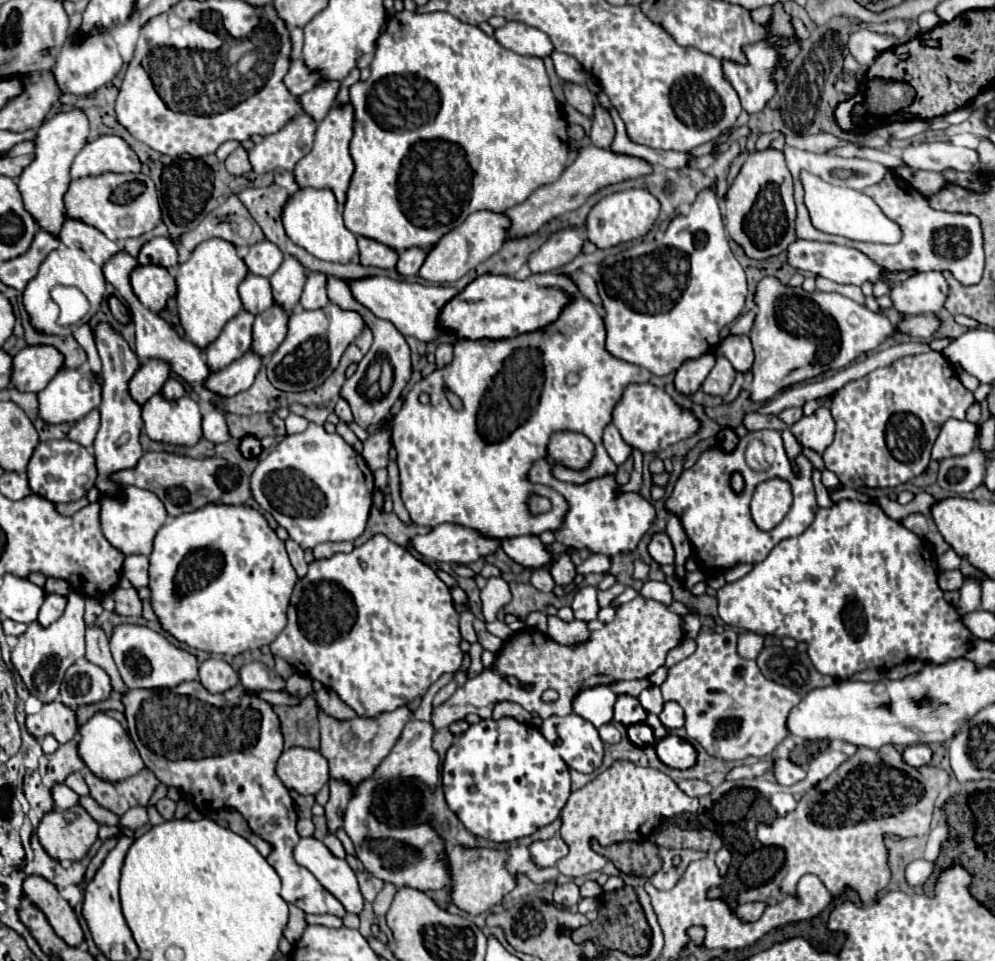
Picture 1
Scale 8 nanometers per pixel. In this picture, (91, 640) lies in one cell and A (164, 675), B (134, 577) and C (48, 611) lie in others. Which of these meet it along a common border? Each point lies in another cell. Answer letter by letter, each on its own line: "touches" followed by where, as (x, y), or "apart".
A: touches (117, 666)
B: apart
C: apart

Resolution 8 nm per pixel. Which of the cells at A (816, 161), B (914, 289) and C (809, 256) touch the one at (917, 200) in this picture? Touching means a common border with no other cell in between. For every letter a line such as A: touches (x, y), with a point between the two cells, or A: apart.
A: touches (877, 182)
B: touches (929, 270)
C: touches (845, 245)

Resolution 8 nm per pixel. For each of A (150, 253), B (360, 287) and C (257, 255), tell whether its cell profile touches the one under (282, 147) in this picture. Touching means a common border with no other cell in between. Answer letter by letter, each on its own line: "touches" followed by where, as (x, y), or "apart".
A: apart
B: apart
C: apart

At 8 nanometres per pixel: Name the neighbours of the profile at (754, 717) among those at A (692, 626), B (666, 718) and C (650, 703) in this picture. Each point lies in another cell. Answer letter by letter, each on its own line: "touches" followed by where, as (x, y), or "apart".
A: touches (699, 630)
B: touches (681, 707)
C: touches (661, 694)

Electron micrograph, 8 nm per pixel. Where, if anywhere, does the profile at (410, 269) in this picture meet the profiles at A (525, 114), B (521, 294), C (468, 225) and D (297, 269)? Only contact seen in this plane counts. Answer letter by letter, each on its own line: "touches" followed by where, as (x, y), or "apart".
A: touches (413, 247)
B: apart
C: touches (422, 263)
D: apart

